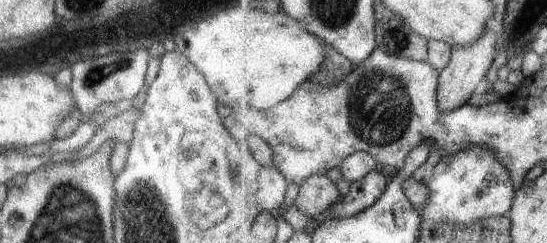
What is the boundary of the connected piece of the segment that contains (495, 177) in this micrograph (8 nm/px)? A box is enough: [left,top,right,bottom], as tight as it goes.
[422,146,517,225]

